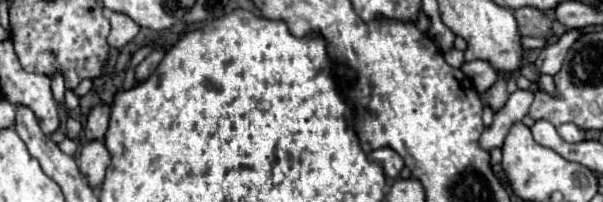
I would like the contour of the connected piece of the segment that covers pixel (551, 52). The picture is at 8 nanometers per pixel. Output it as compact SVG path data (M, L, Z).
M569 28L555 44L551 46L545 46L535 62L535 66L545 72L545 74L557 74L557 70L561 68L565 56L567 56L567 50L583 36L581 30L575 30L575 28Z

